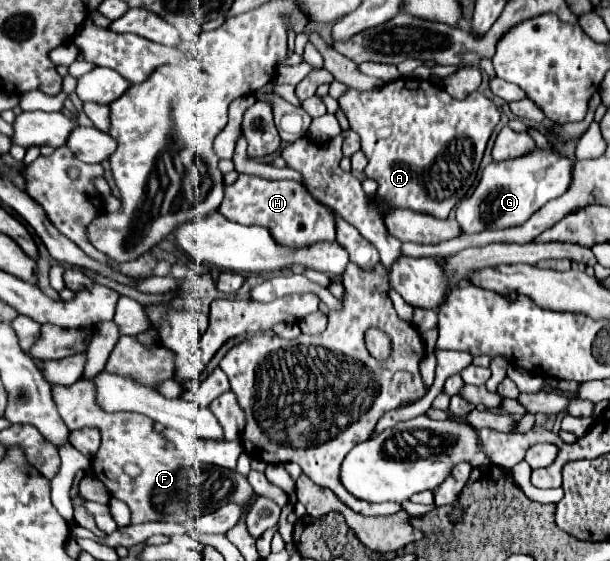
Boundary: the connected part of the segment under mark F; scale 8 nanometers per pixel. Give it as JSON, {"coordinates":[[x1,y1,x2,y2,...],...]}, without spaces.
{"coordinates":[[79,380,73,384,73,388,53,388,53,400,57,404,59,416,69,428,85,428,93,426,101,430,101,448,93,458,91,472,97,480,103,482,103,486,109,490,109,494,121,502,125,502,131,510,131,524,141,524,141,522,191,522,191,518,197,518,201,514,201,506,221,506,229,502,245,504,249,496,253,494,251,484,247,482,245,476,237,474,235,470,229,472,227,468,217,468,211,464,195,464,195,466,183,466,181,460,175,454,175,446,165,440,155,428,153,420,147,416,135,414,135,412,101,412,97,408,95,396,93,396,93,382,91,380]]}

